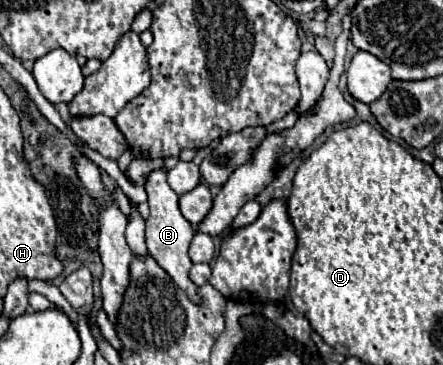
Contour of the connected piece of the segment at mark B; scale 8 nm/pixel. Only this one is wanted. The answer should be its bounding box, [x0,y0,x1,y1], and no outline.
[145,168,199,302]

